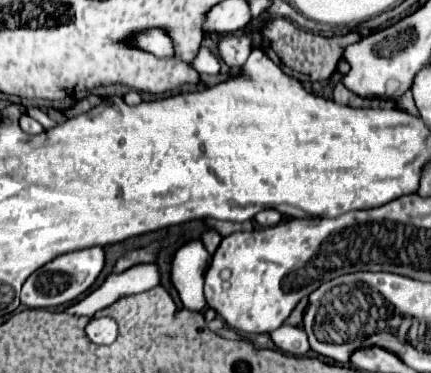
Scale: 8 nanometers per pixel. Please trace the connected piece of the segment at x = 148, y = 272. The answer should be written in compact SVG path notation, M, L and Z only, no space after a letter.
M139 264L121 274L111 274L97 290L93 290L81 302L69 306L65 312L79 316L93 316L95 312L111 306L111 302L115 304L119 298L151 290L157 284L159 284L157 264Z

